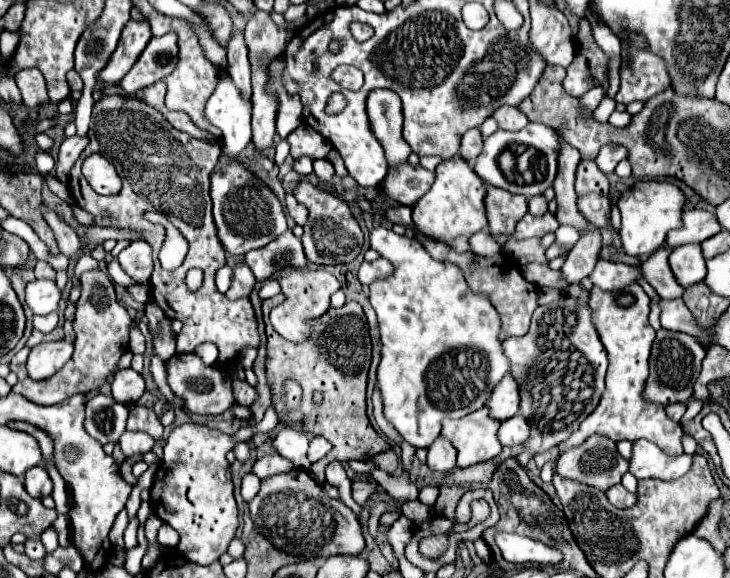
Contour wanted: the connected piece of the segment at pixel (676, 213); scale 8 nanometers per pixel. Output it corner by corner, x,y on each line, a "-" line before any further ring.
638,180
632,188
624,190
618,208
622,214
620,240
628,256
650,256
654,254
666,240
666,234
674,228
682,226
682,206
686,198
682,190
666,180

